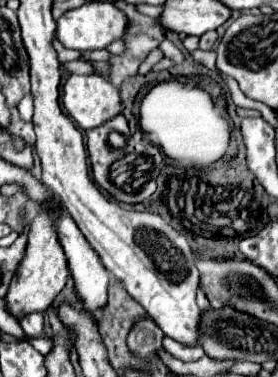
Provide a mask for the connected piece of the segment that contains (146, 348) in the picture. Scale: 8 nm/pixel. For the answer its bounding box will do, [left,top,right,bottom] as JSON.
[127,319,163,357]

